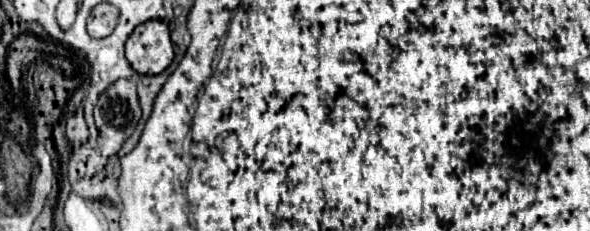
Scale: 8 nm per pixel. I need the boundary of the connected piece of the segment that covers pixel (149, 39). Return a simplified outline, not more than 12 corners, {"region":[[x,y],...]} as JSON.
{"region":[[139,24],[125,44],[137,74],[159,74],[173,60],[169,28]]}

